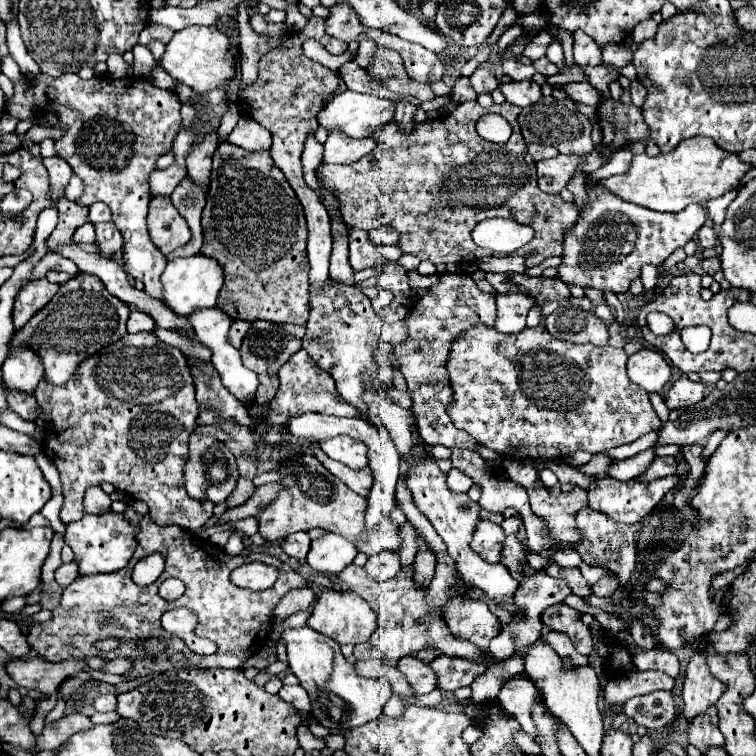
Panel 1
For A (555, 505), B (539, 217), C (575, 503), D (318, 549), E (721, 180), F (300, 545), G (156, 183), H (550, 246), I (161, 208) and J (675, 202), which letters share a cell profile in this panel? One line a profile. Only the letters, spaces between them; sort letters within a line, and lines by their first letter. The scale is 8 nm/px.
A C
B H
D
E J
F
G
I

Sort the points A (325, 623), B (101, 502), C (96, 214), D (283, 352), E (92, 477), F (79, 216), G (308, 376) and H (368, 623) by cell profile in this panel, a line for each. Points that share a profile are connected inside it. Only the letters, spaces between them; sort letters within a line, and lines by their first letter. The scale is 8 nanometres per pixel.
A H
B
C
D
E
F
G

